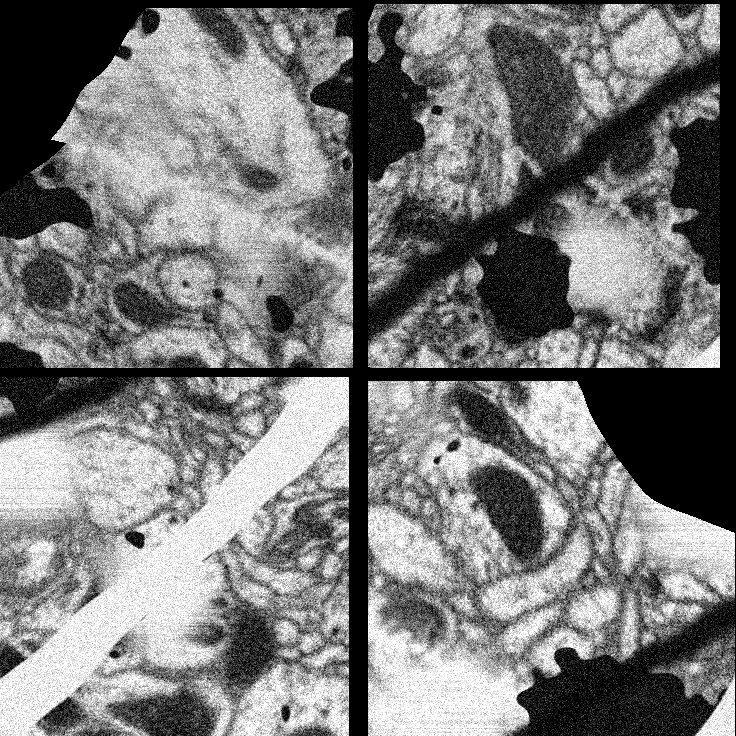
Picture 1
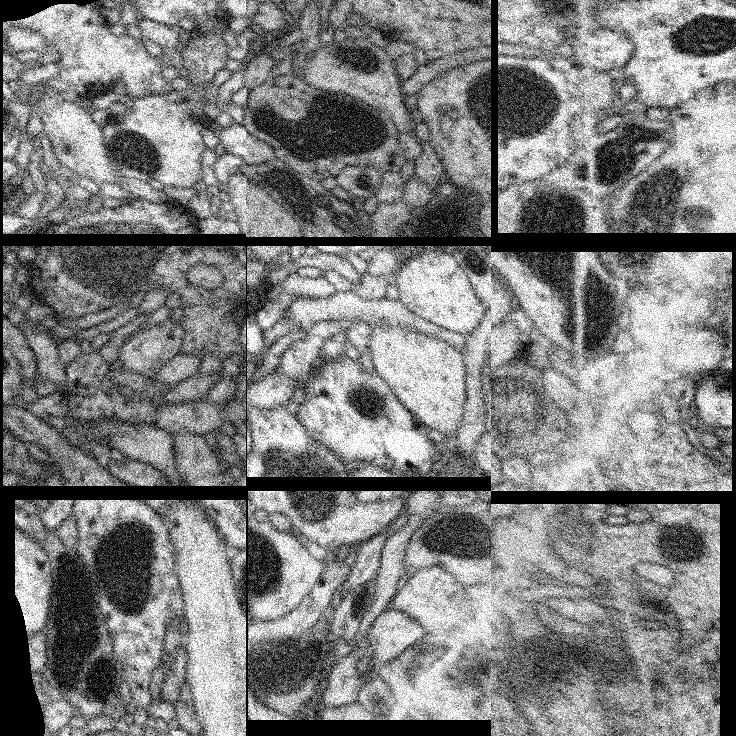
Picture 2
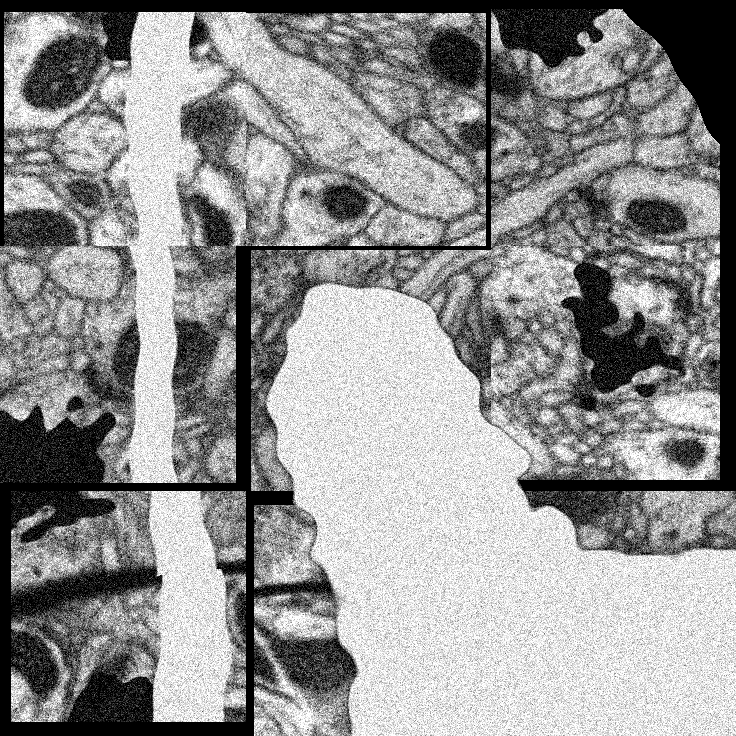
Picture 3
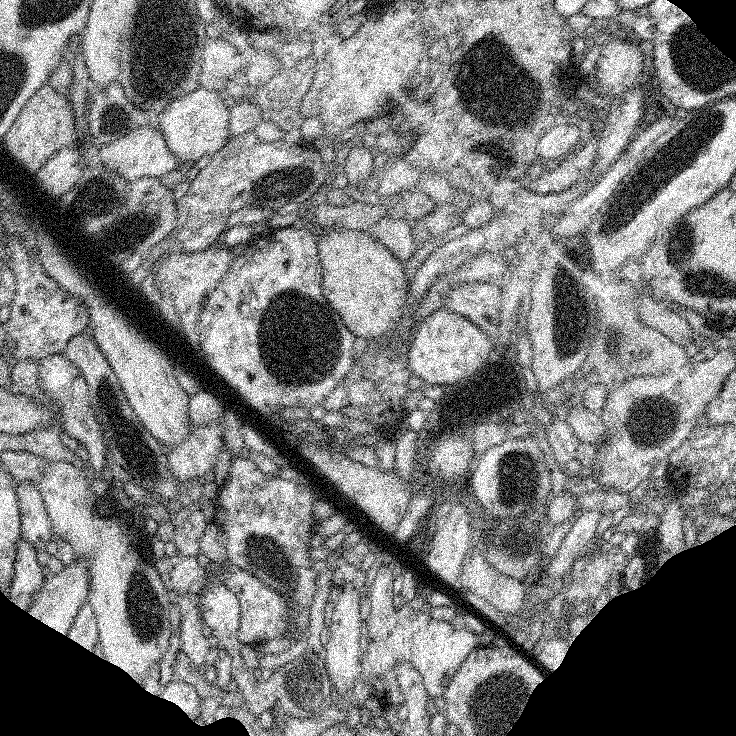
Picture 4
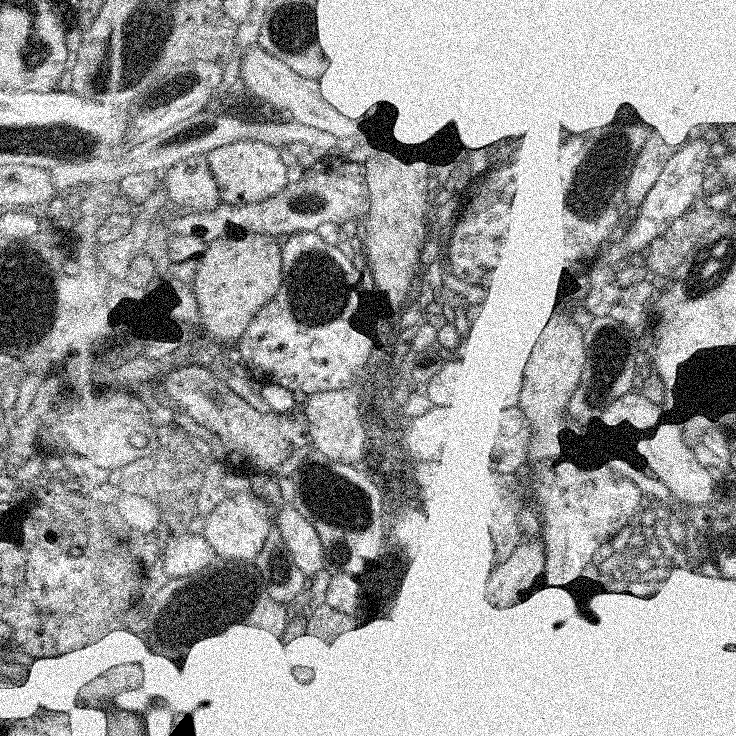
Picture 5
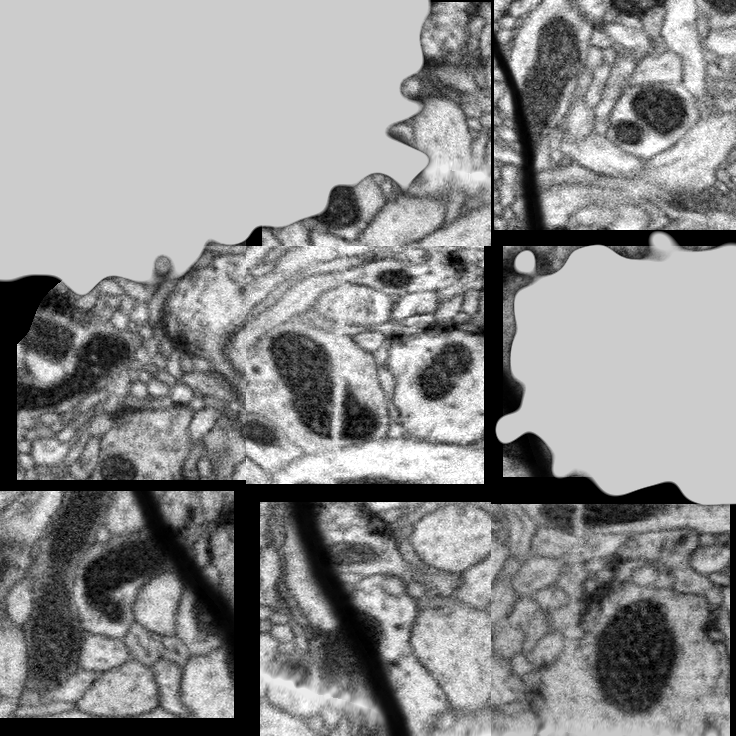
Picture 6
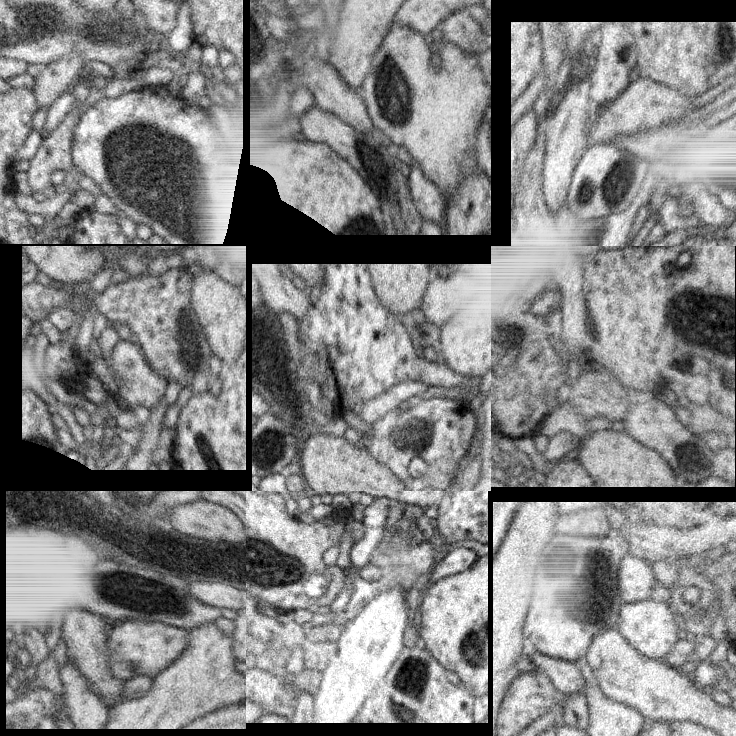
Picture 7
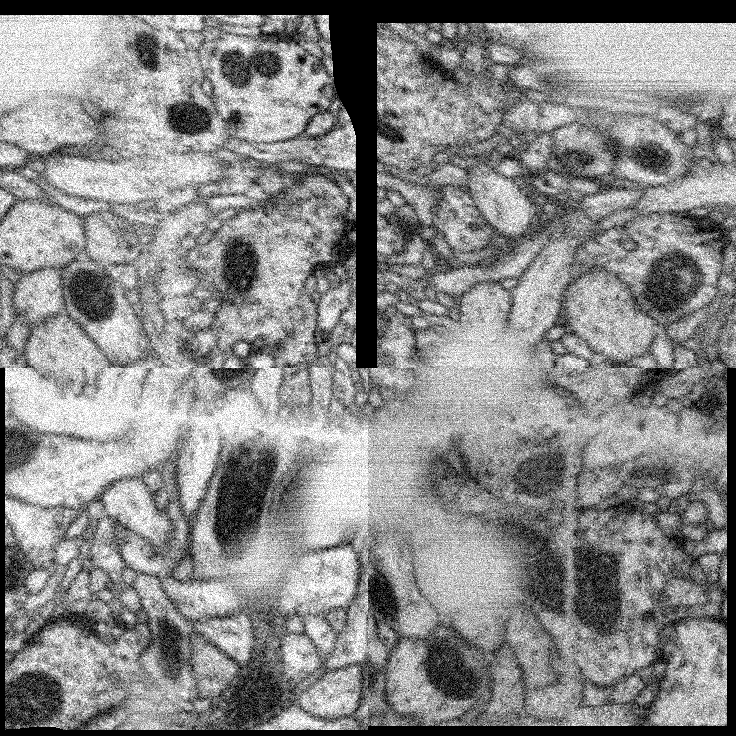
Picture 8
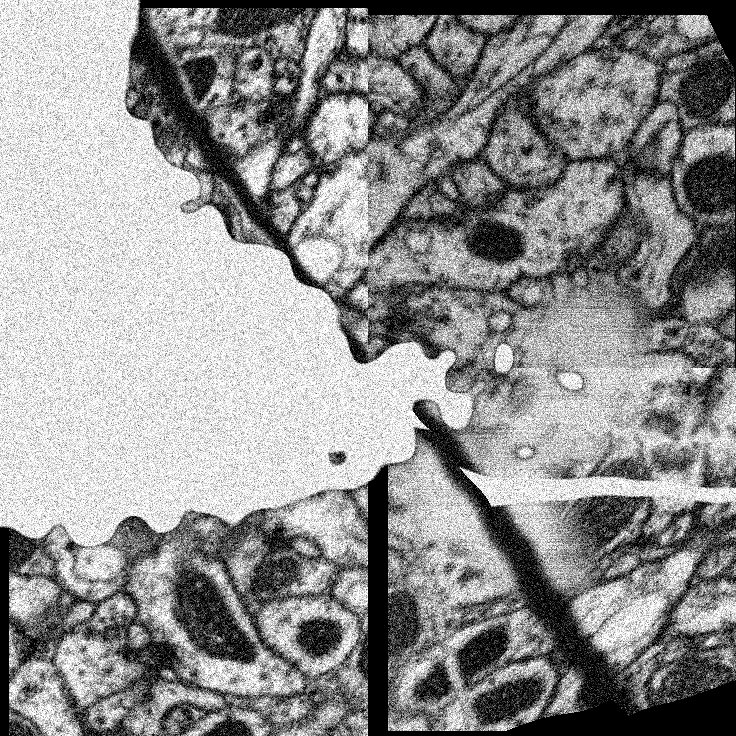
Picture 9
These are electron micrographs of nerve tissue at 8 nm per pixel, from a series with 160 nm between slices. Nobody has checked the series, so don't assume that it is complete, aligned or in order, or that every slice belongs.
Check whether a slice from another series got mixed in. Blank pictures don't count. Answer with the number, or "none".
9

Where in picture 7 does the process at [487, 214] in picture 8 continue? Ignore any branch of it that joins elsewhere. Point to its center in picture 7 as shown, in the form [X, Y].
[222, 313]

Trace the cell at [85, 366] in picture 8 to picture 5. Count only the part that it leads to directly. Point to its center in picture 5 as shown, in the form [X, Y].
[239, 274]

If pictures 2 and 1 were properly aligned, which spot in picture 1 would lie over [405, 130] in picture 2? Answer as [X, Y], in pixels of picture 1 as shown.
[340, 654]

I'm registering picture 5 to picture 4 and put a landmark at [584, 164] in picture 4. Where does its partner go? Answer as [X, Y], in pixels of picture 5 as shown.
[22, 195]

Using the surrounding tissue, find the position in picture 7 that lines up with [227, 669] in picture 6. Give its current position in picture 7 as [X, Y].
[583, 632]

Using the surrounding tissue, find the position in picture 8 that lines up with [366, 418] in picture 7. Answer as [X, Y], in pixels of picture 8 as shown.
[677, 310]

